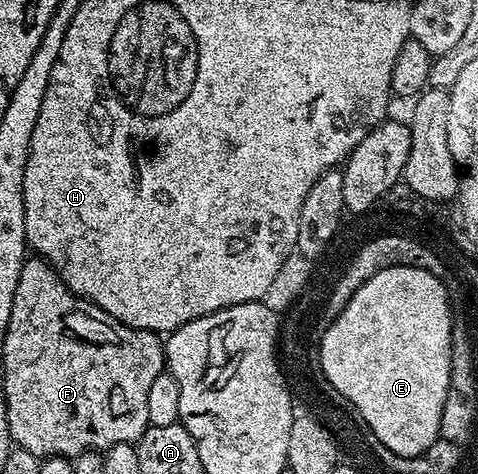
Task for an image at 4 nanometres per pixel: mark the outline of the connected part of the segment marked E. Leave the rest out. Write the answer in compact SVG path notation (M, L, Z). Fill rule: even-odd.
M423 266L385 268L381 272L377 272L377 276L365 280L365 284L361 284L361 288L357 288L355 295L343 305L343 311L335 315L335 319L329 324L320 344L321 368L325 372L329 384L333 384L333 388L337 388L341 392L341 396L356 406L357 412L361 412L366 424L369 424L369 428L373 430L377 439L381 440L381 444L386 444L392 452L401 457L417 457L418 450L426 451L429 449L432 445L430 439L433 436L439 438L439 433L435 431L433 380L439 374L439 368L435 366L435 362L443 360L443 310L441 310L443 289L441 289L441 284L437 276L430 275Z

